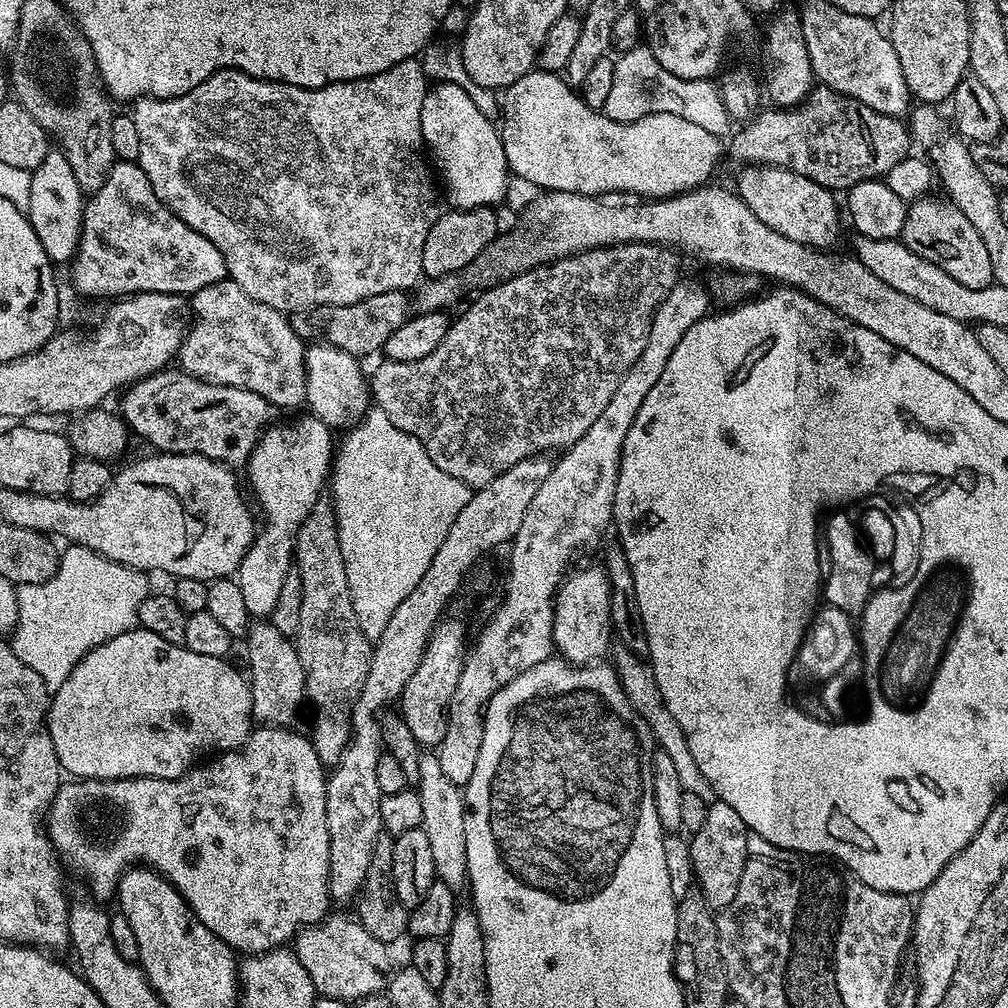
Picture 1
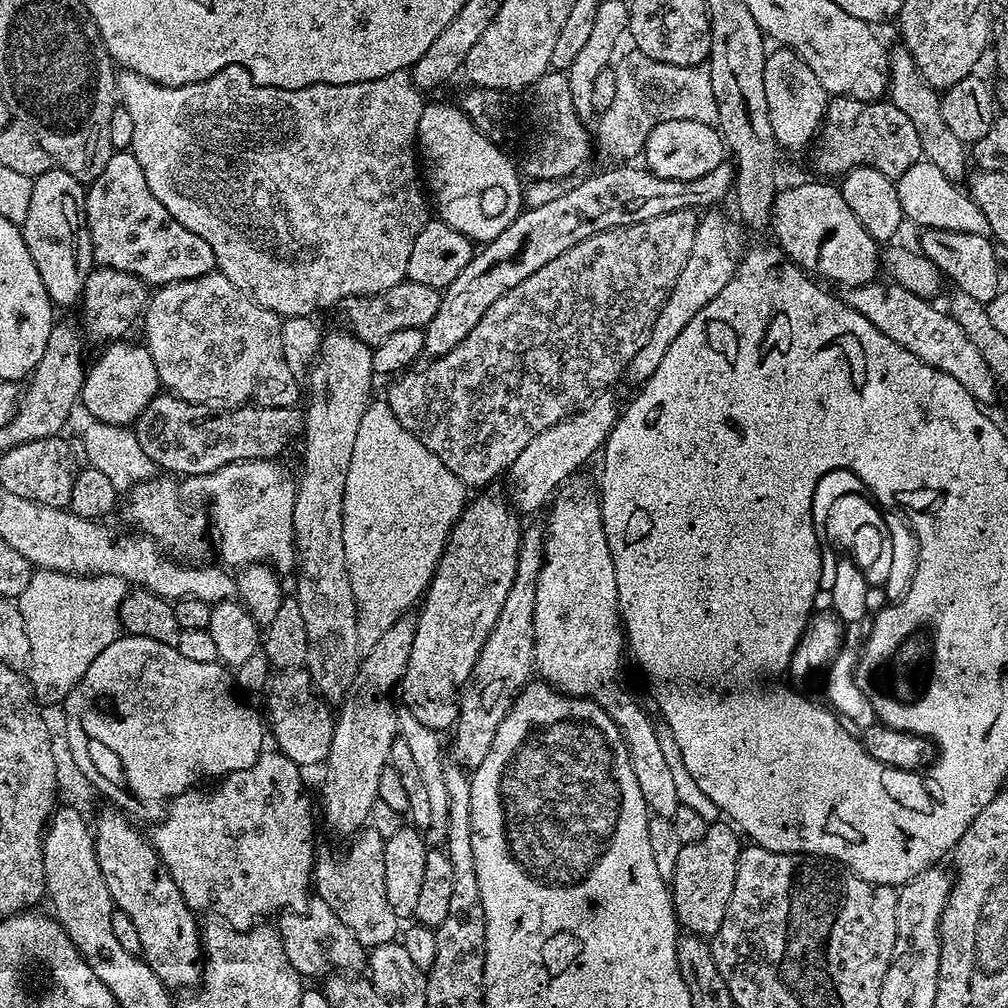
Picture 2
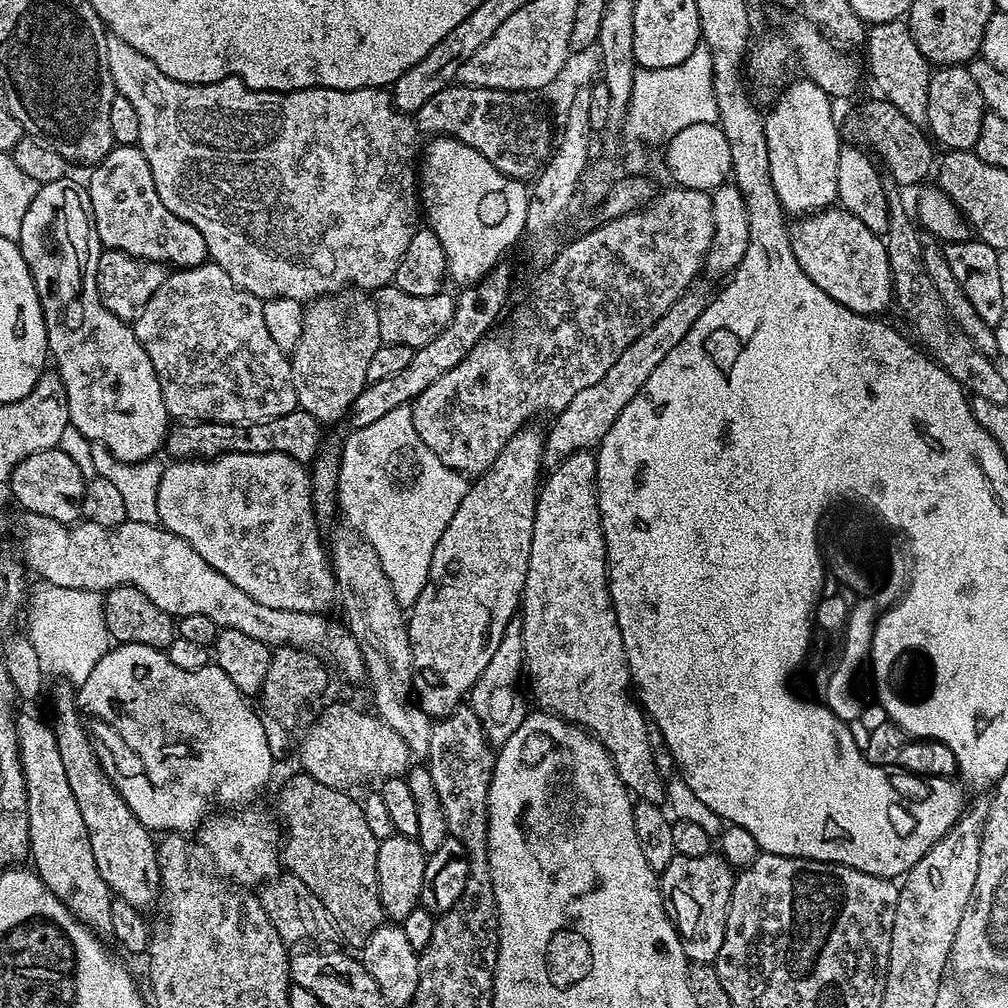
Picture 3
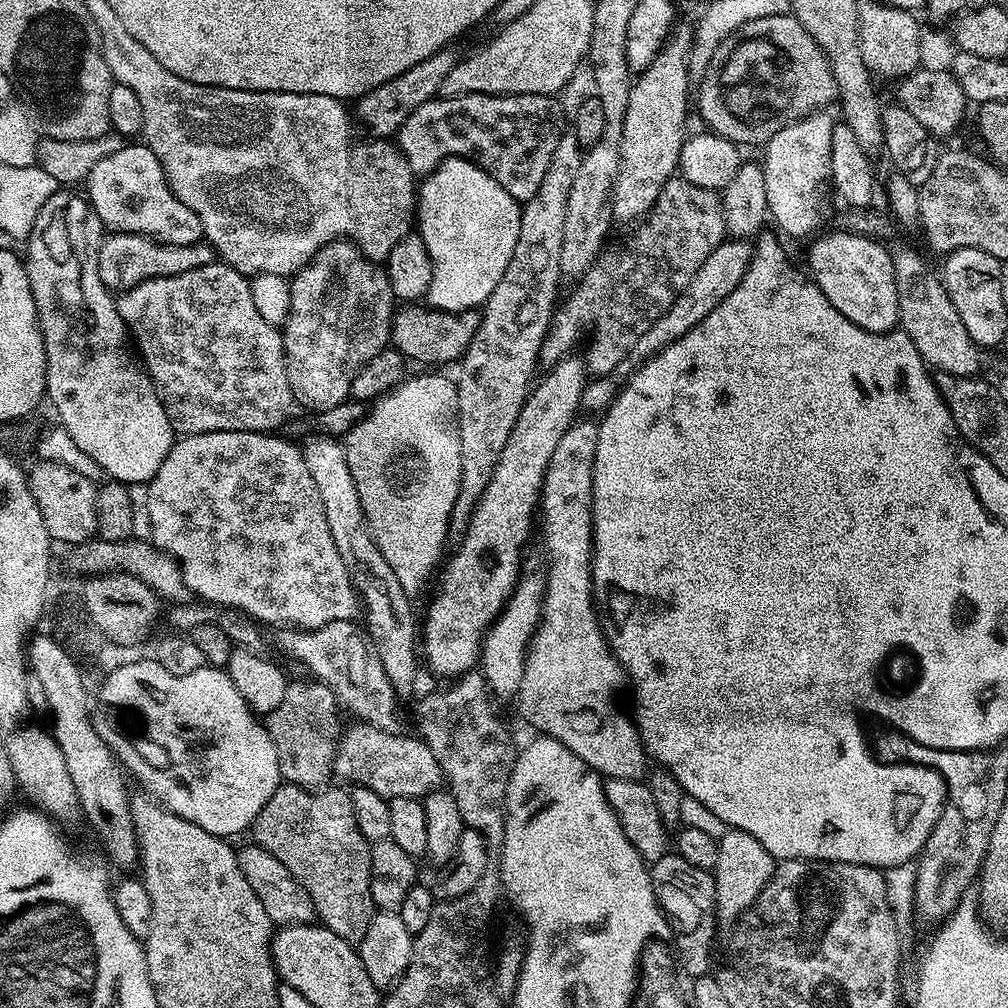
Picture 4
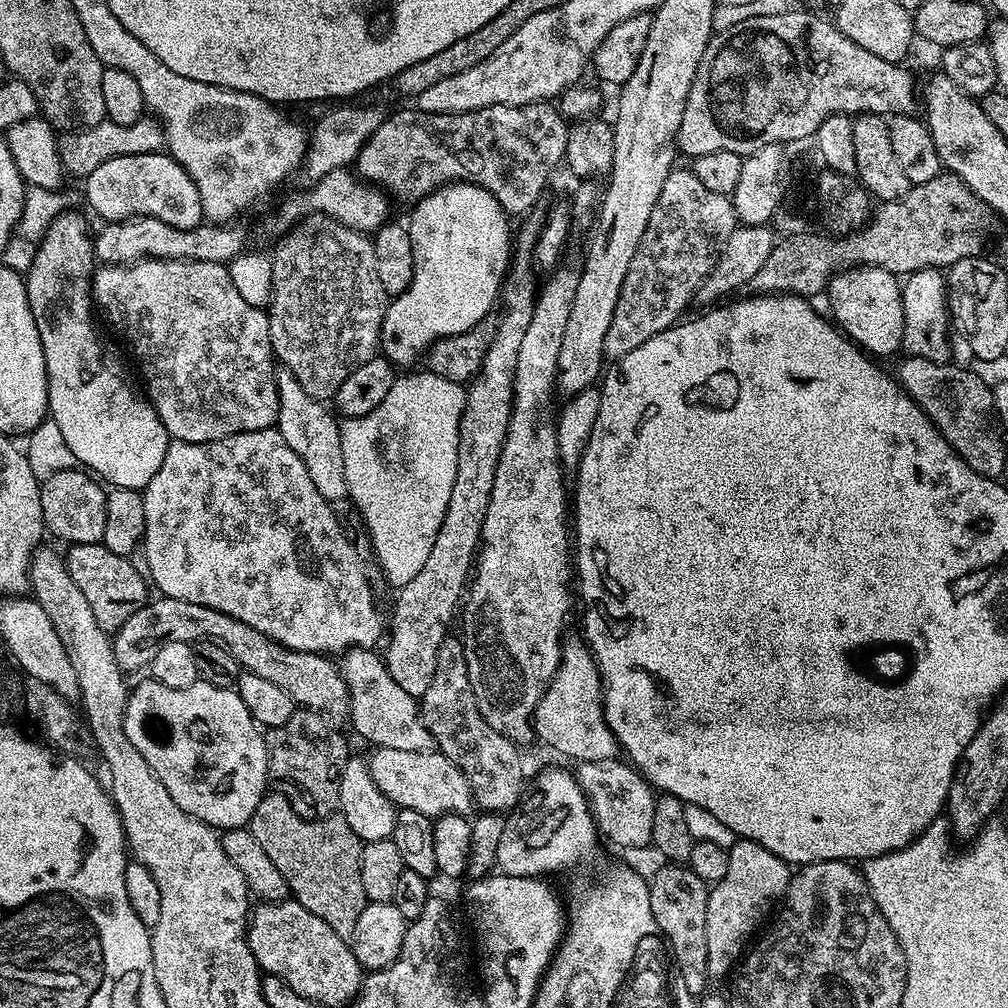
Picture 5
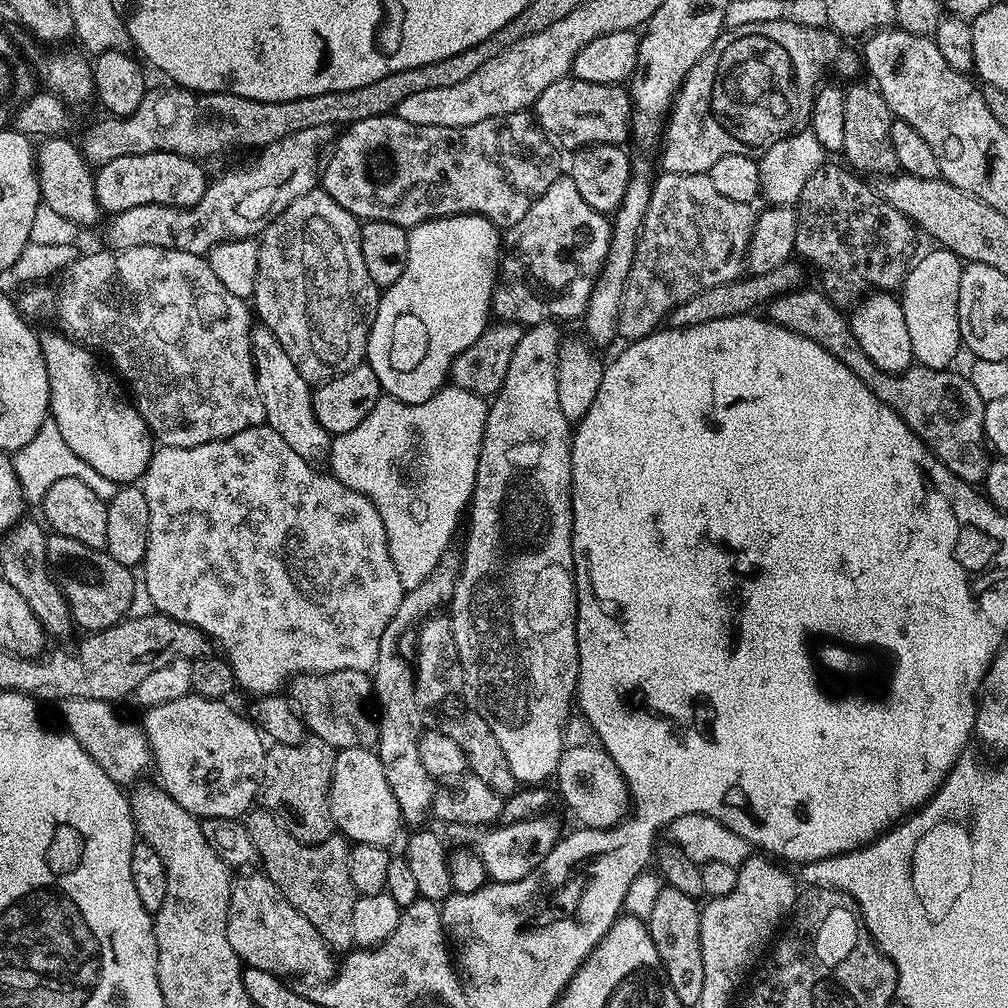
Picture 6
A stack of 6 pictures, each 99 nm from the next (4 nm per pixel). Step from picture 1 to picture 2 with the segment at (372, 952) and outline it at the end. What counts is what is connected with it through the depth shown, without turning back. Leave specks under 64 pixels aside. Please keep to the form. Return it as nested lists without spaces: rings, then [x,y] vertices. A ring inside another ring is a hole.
[[[313,899],[306,910],[285,911],[279,920],[278,931],[286,950],[286,958],[290,958],[290,966],[294,966],[301,977],[323,977],[333,970],[360,970],[356,968],[365,967],[366,949],[360,945],[358,938],[354,938],[354,934],[350,934],[342,918],[338,918],[334,910],[330,910],[325,900]]]

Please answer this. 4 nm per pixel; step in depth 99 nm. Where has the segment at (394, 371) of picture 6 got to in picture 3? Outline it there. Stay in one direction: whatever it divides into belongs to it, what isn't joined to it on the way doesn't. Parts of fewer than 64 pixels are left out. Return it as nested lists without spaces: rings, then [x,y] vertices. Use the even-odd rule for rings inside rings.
[[[433,136],[427,141],[428,145],[423,145],[422,159],[418,164],[418,199],[422,205],[422,216],[426,221],[427,227],[431,228],[434,234],[438,234],[438,242],[442,242],[442,250],[446,250],[446,262],[448,263],[448,276],[459,286],[467,286],[476,284],[490,269],[496,267],[505,259],[508,248],[512,248],[516,244],[516,239],[524,236],[524,227],[526,226],[526,210],[528,209],[529,189],[526,187],[523,179],[515,176],[507,176],[502,174],[502,170],[498,170],[490,162],[486,162],[486,158],[482,158],[482,154],[478,154],[478,150],[474,150],[470,146],[466,146],[462,142],[458,142],[452,136]]]

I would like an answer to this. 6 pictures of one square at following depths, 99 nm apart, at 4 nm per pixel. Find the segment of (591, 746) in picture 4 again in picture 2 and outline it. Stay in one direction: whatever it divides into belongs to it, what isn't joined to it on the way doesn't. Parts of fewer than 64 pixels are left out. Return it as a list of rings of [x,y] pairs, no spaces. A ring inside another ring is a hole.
[[[570,488],[553,501],[551,508],[552,517],[548,520],[548,532],[546,528],[544,542],[544,565],[540,568],[534,602],[535,671],[541,681],[551,684],[565,696],[587,698],[608,711],[610,718],[624,735],[630,762],[634,766],[634,776],[638,778],[638,786],[642,789],[642,798],[646,798],[649,813],[652,816],[670,818],[680,808],[681,803],[670,765],[666,762],[666,754],[662,754],[662,746],[658,746],[656,724],[632,701],[631,694],[620,681],[620,659],[624,652],[626,656],[626,633],[620,618],[618,582],[614,574],[610,546],[604,533],[600,499],[593,491],[591,494],[582,488]]]

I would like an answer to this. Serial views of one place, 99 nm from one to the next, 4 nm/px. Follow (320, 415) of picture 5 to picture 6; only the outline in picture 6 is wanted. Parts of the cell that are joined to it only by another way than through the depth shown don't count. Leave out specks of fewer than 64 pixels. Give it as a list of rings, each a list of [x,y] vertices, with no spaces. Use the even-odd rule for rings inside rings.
[[[253,327],[252,357],[256,367],[258,390],[262,394],[262,406],[267,427],[272,428],[274,434],[278,434],[278,438],[282,438],[282,442],[286,442],[286,446],[290,446],[290,450],[294,450],[294,454],[298,454],[298,458],[306,458],[308,464],[323,465],[323,460],[325,463],[329,459],[333,437],[322,427],[314,414],[313,389],[308,380],[302,378],[302,374],[298,374],[298,366],[294,366],[294,362],[290,362],[290,354],[286,354],[286,350],[282,350],[282,342],[278,342],[278,338],[274,338],[274,334],[269,328]]]

